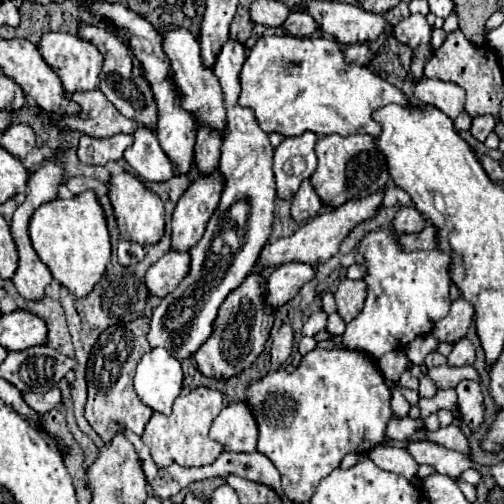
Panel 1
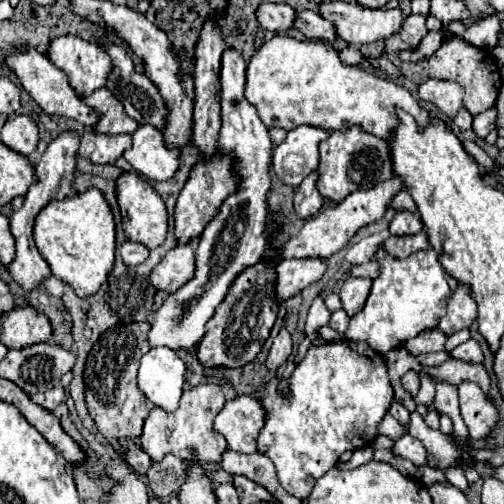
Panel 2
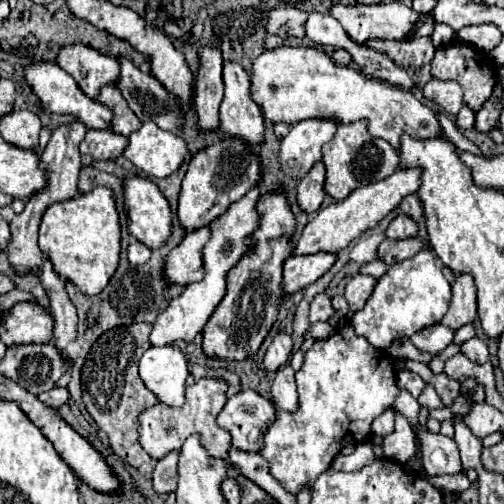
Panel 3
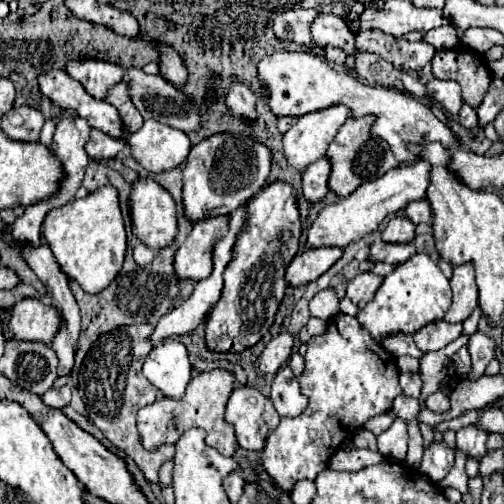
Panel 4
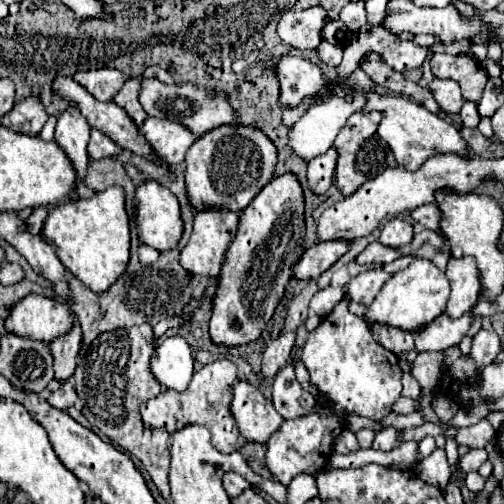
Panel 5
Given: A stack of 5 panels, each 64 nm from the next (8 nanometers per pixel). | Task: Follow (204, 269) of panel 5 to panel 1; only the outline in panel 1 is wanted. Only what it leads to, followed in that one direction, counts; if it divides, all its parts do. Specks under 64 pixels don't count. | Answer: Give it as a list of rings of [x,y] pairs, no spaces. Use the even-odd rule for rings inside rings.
[[[170,250],[166,256],[162,256],[156,264],[148,268],[144,278],[148,294],[164,298],[180,284],[180,280],[188,274],[188,268],[190,268],[188,252]]]

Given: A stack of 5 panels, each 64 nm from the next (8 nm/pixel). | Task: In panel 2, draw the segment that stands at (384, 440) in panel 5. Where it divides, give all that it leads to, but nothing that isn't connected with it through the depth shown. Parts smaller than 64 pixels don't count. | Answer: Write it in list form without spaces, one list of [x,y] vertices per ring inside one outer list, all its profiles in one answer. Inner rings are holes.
[[[396,398],[396,400],[392,402],[392,406],[390,406],[390,414],[396,416],[396,420],[402,422],[402,424],[406,424],[406,422],[408,422],[408,416],[410,416],[408,408],[406,408],[398,398]],[[410,434],[398,438],[398,440],[394,442],[392,452],[394,452],[394,454],[400,454],[402,458],[412,460],[416,466],[422,466],[422,464],[428,462],[428,452],[426,452],[424,444],[422,444],[420,440],[416,440],[414,436],[410,436]]]

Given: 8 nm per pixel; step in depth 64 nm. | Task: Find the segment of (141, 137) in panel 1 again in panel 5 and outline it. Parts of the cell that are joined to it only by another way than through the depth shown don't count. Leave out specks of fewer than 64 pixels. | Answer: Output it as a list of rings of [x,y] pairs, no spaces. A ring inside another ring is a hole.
[[[146,118],[140,126],[140,134],[148,140],[152,152],[168,166],[182,164],[184,154],[196,140],[196,136],[182,124],[158,118]]]

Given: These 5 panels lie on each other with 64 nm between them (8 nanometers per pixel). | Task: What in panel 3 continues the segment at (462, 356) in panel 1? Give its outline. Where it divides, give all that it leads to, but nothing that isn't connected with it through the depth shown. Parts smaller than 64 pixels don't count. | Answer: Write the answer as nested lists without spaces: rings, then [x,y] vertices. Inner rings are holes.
[[[470,338],[468,342],[464,342],[460,346],[460,352],[470,358],[472,362],[482,362],[482,358],[486,356],[488,358],[488,350],[486,350],[486,344],[480,340],[480,338]]]

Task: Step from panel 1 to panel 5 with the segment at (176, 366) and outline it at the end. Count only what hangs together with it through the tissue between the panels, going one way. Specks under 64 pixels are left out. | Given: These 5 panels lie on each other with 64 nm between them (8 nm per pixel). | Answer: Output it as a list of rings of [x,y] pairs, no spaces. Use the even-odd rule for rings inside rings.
[[[180,336],[166,338],[150,358],[150,372],[160,386],[176,392],[184,392],[192,380],[194,360],[192,350]]]

